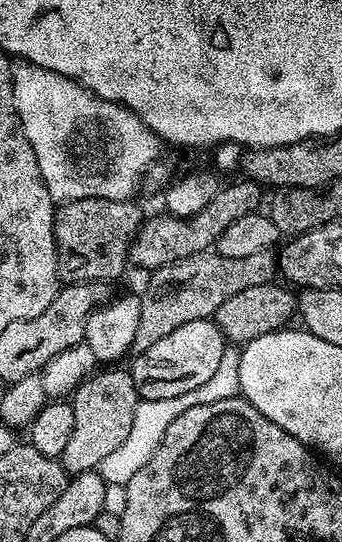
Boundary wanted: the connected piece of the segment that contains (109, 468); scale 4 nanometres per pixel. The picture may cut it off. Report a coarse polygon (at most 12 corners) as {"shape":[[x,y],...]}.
{"shape":[[225,347],[218,370],[178,398],[137,399],[126,438],[98,471],[128,484],[190,410],[239,397],[239,351]]}

